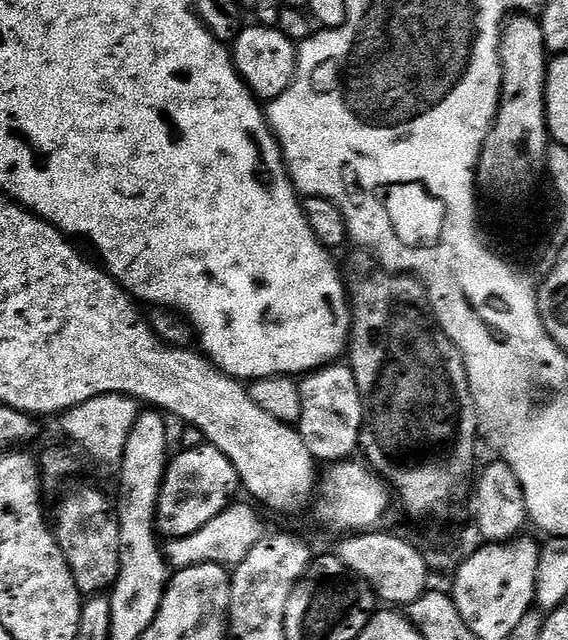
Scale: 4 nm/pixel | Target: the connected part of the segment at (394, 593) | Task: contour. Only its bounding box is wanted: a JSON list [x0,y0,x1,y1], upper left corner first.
[336,530,432,606]

